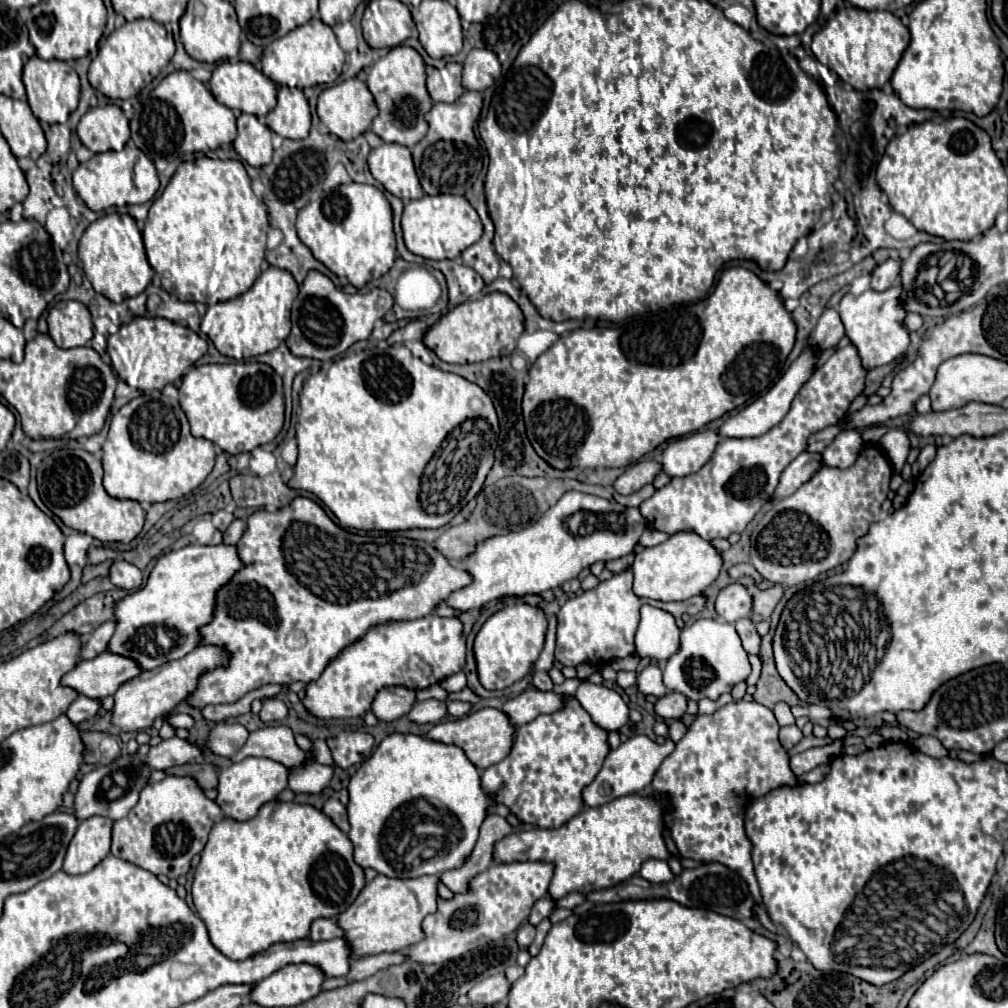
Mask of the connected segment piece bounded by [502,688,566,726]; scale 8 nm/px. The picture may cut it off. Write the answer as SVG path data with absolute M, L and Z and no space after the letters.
M526 690L520 696L508 700L502 710L510 714L510 720L514 726L524 726L526 722L532 722L538 718L538 714L554 714L562 710L566 704L566 694L558 692L540 692L540 690Z

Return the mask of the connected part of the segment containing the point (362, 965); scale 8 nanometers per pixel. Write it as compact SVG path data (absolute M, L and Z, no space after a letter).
M382 952L382 954L374 954L374 956L364 956L352 962L350 974L346 976L348 982L356 982L356 980L364 980L372 974L376 974L378 970L390 968L392 964L402 964L406 960L404 954L400 952Z

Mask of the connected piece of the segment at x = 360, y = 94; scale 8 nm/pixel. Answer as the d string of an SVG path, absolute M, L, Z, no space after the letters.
M350 78L350 80L344 80L340 84L334 84L326 90L322 90L322 94L318 96L316 112L318 112L320 122L328 128L328 132L332 132L340 140L348 142L348 140L354 140L356 136L364 134L366 130L370 130L370 124L376 118L378 108L376 108L374 96L370 94L368 86L358 78Z

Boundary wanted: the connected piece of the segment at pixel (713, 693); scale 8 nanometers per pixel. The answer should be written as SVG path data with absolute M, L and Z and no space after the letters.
M700 618L680 632L680 648L668 658L664 668L664 686L694 702L702 698L718 700L722 694L730 692L734 684L744 682L750 672L752 666L748 662L748 652L744 650L734 624Z

